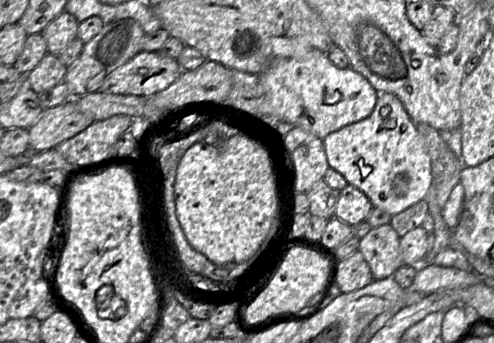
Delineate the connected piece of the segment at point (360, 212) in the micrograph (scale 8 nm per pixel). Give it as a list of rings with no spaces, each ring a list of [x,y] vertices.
[[[348,184],[340,191],[334,217],[353,224],[365,219],[371,205],[371,201],[361,190]]]

